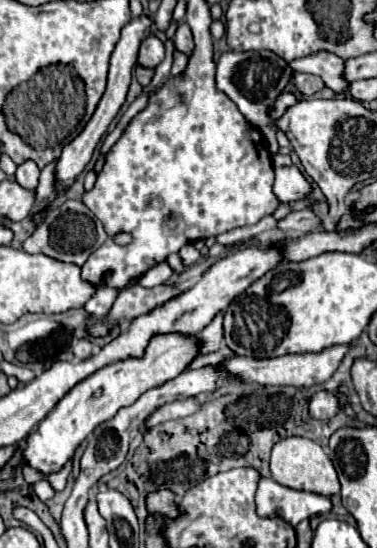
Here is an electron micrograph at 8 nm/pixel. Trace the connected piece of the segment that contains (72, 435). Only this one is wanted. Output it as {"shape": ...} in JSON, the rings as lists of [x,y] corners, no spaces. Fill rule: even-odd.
{"shape":[[[167,333],[161,337],[153,337],[153,341],[147,345],[145,357],[141,359],[125,359],[117,361],[113,365],[107,365],[99,369],[97,373],[89,375],[85,381],[75,385],[59,403],[57,407],[35,427],[35,431],[27,437],[27,447],[21,453],[21,465],[29,465],[37,469],[43,475],[55,473],[63,469],[63,465],[73,457],[75,449],[81,445],[81,441],[93,433],[97,425],[113,417],[117,409],[129,407],[145,389],[153,389],[157,385],[163,385],[165,381],[181,375],[185,367],[193,361],[193,357],[199,355],[199,347],[195,339],[181,337],[177,333]],[[101,391],[97,397],[95,393]]]}

